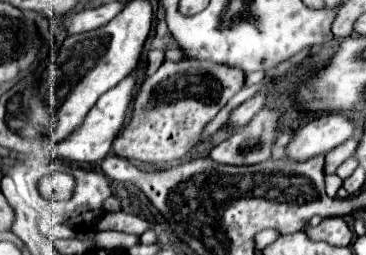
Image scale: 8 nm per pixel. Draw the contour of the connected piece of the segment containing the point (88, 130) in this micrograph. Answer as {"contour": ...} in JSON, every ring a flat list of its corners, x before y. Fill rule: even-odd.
{"contour":[[130,74,126,76,122,82,118,82,112,90,108,90,98,102,96,106,90,110,90,114,86,116,84,124,64,142,60,142,54,152,60,156,60,158,66,158,66,160,72,160,72,162,98,162,102,158,106,158,110,154,110,148,112,148,112,142,114,138,120,134,120,130,124,128,124,120,126,120,126,114,130,110,130,104,134,100,134,88,136,88,136,76]]}

